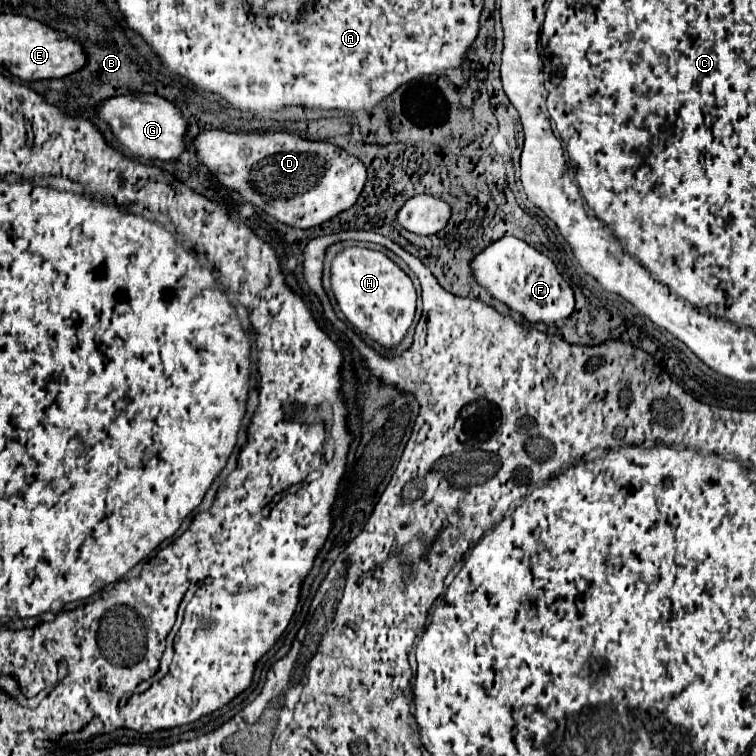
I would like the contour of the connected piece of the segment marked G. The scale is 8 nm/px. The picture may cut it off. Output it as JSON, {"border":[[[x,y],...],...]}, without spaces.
{"border":[[[127,94],[109,98],[99,104],[99,120],[107,122],[113,128],[115,138],[133,158],[177,160],[185,152],[189,120],[181,114],[181,110],[173,102],[157,94]]]}

